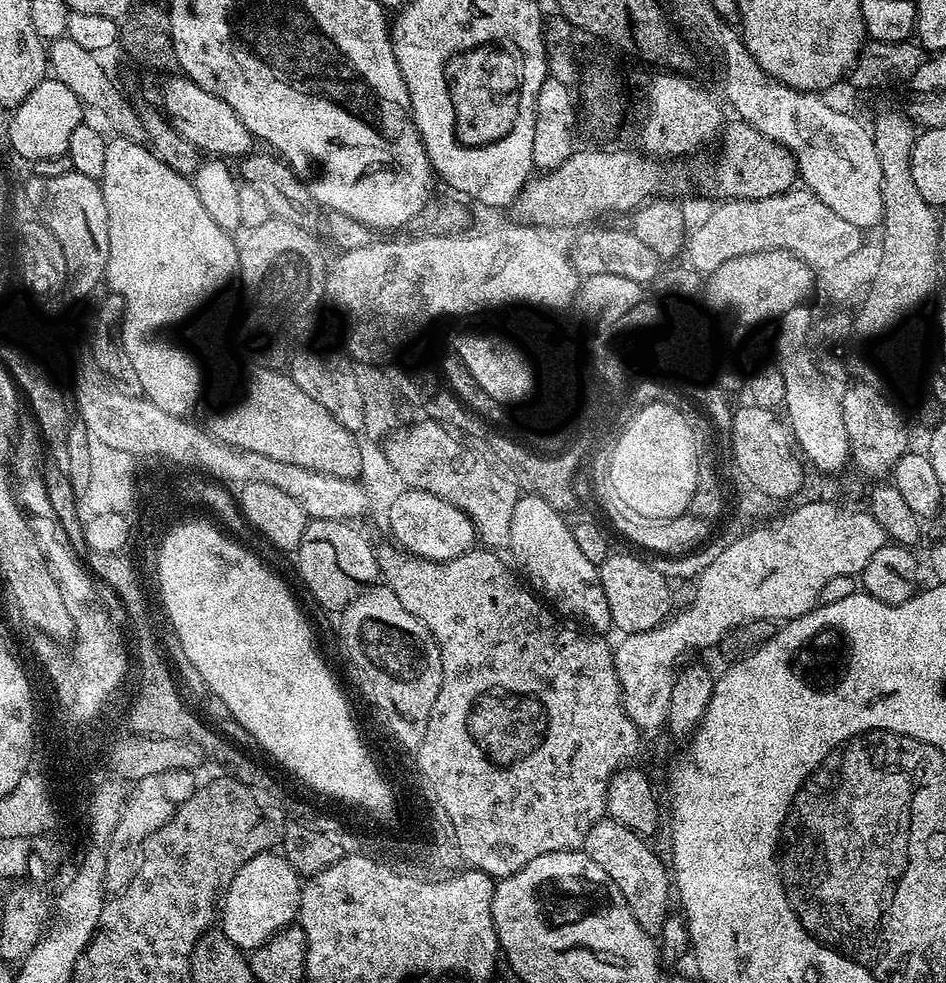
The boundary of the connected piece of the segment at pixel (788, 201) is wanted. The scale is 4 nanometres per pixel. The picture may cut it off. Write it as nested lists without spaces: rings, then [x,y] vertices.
[[[807,190],[783,192],[761,200],[726,200],[713,208],[716,209],[697,228],[687,229],[684,238],[682,252],[688,255],[687,263],[702,274],[713,271],[727,259],[770,248],[792,252],[805,263],[812,260],[821,265],[843,259],[856,248],[856,231]]]

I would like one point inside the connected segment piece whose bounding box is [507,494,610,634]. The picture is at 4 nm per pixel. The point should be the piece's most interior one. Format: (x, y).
(542, 543)

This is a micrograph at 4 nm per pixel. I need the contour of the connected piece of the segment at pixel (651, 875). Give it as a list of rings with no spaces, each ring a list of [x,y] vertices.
[[[605,816],[587,831],[582,850],[610,875],[611,881],[626,898],[626,904],[638,924],[654,936],[661,931],[670,915],[668,892],[670,896],[672,886],[665,861],[663,864],[647,844],[649,843],[636,832],[616,819]]]

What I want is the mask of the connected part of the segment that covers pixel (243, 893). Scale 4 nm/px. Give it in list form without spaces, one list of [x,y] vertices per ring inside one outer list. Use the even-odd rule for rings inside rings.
[[[269,850],[250,858],[238,874],[234,874],[234,882],[226,890],[224,899],[218,909],[218,928],[224,933],[224,937],[241,950],[261,948],[269,938],[283,928],[289,927],[300,915],[300,890],[302,877],[300,873],[290,866],[290,862],[279,851]]]

